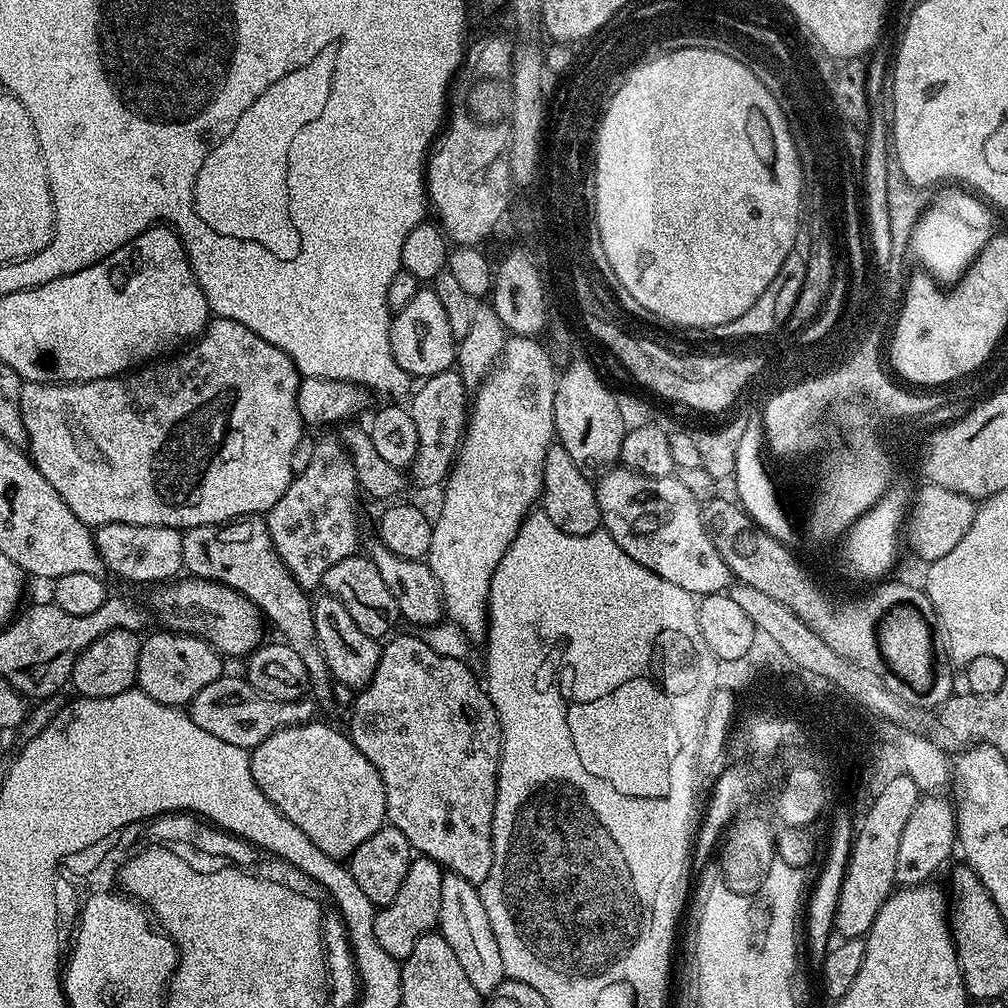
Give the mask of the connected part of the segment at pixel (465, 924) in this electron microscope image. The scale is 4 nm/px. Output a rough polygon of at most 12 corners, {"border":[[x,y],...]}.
{"border":[[442,878],[438,931],[485,998],[506,977],[477,885]]}

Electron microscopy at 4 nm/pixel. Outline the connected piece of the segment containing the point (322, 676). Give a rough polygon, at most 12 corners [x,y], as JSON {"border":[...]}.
{"border":[[263,515],[187,529],[183,571],[252,600],[335,709],[313,601]]}

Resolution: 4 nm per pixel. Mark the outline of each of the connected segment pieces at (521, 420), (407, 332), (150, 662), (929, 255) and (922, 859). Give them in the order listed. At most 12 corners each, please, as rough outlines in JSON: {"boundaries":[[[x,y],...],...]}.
{"boundaries":[[[505,339],[471,397],[426,563],[487,637],[494,570],[542,496],[558,376]],[[431,286],[392,317],[390,350],[409,377],[456,363],[458,341]],[[201,636],[140,641],[135,687],[175,708],[225,675]],[[950,186],[925,209],[909,247],[954,284],[995,237],[995,209]],[[921,795],[902,830],[897,885],[913,888],[957,847],[956,810]]]}

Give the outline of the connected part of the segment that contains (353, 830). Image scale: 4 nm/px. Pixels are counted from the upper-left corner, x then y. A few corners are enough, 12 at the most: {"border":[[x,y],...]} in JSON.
{"border":[[328,724],[250,752],[262,794],[343,861],[384,827],[378,770]]}

